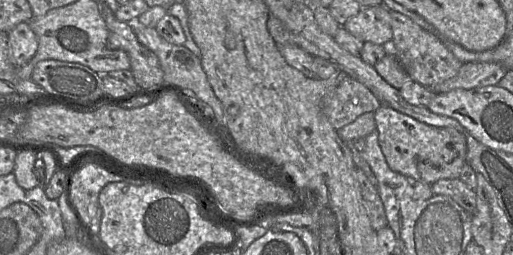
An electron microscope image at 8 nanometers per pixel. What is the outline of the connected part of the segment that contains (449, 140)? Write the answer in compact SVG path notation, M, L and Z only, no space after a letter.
M384 105L374 115L379 145L391 170L430 185L440 179L459 178L467 155L467 139L462 132L427 125Z

